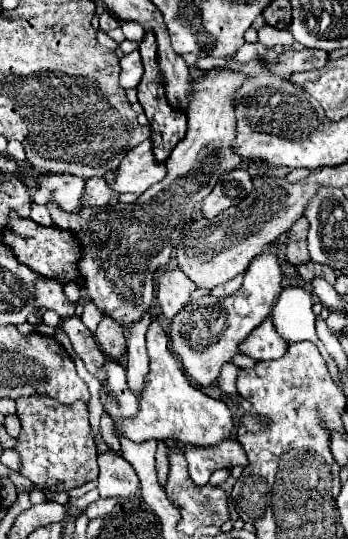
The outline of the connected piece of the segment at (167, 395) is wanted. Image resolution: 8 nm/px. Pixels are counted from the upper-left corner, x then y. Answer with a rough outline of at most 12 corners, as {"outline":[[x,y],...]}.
{"outline":[[158,321],[140,413],[114,431],[208,447],[232,437],[224,401],[186,381]]}

